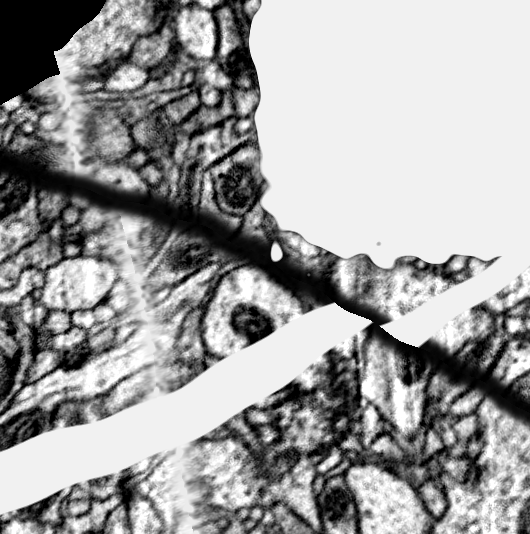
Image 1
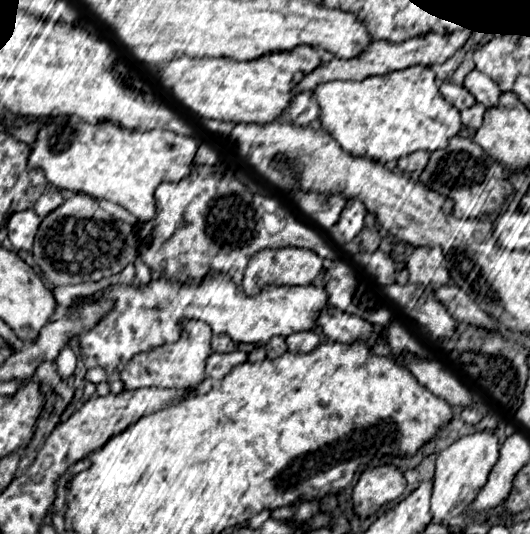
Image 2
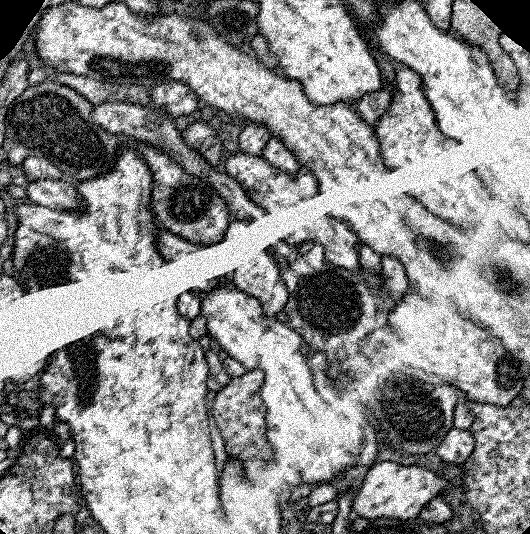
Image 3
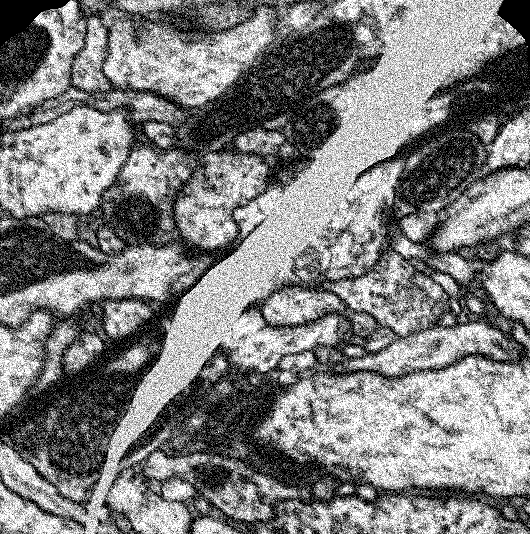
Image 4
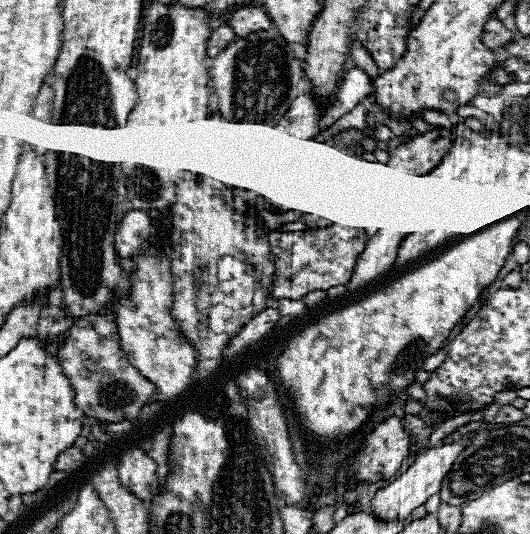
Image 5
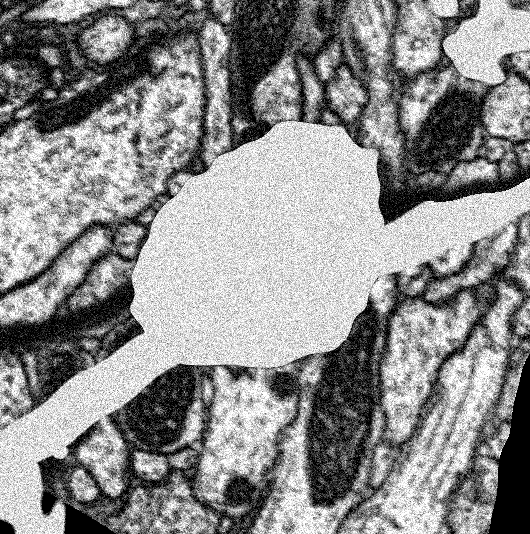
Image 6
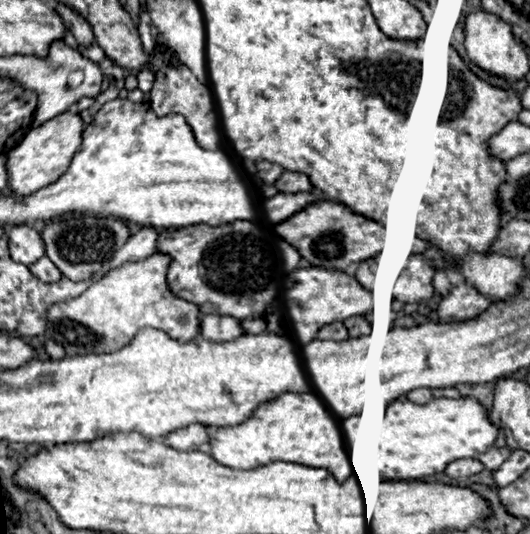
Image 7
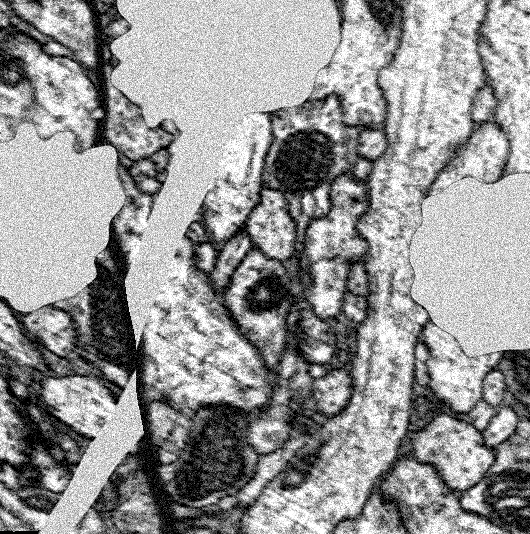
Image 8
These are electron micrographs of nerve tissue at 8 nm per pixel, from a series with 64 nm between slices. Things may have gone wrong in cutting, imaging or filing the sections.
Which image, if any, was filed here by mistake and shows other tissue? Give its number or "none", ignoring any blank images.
1

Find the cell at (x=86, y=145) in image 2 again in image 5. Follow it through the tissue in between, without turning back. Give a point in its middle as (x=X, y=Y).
(x=173, y=85)

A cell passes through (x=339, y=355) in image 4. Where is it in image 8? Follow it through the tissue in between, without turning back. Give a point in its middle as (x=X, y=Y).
(x=194, y=232)

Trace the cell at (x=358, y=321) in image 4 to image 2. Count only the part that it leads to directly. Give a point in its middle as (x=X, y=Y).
(x=220, y=345)

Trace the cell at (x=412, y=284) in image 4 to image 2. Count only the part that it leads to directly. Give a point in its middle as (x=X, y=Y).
(x=182, y=365)

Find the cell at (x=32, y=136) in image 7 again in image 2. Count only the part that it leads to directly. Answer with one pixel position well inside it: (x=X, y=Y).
(x=15, y=294)

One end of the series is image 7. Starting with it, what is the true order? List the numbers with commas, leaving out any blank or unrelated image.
7, 8, 3, 2, 6, 5, 4

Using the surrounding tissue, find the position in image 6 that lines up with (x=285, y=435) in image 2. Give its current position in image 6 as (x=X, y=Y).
(x=94, y=139)

